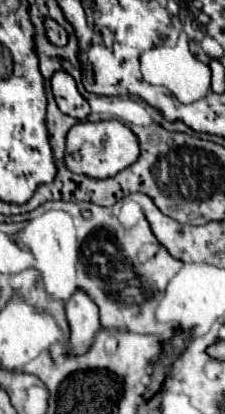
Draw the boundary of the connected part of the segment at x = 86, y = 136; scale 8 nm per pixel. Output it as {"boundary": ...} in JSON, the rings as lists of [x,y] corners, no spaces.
{"boundary":[[[79,121],[67,133],[67,149],[65,149],[65,165],[69,171],[87,175],[93,179],[109,179],[133,165],[139,157],[139,141],[129,127],[121,121]]]}

